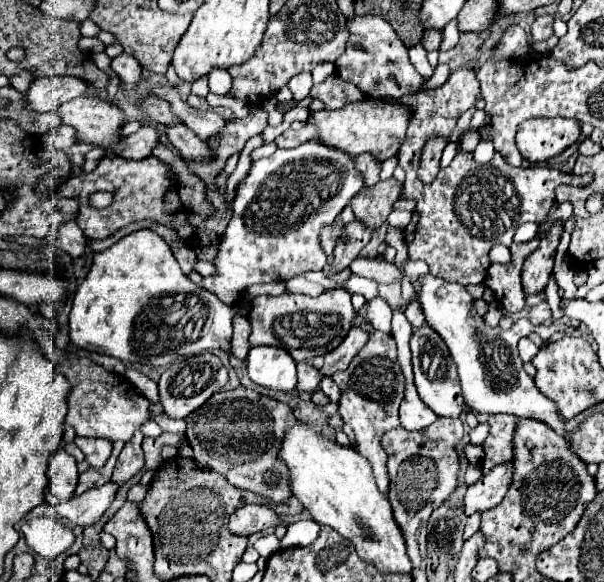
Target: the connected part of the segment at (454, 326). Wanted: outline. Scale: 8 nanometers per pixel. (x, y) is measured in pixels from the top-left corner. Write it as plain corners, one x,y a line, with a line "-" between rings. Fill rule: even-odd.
426,274
420,278
420,288
414,290
412,300
416,300
420,304
426,324
430,324
430,328
434,332
438,332
438,336
442,336
442,340
446,342
450,356
458,366
464,400
472,410
486,412
486,414
504,412
504,414
512,414
518,418
540,420
540,422
546,422
546,426
550,426
552,430
556,430
558,436
568,440
568,430
564,430
566,420
562,416
558,416
558,406
536,388
534,380
522,368
522,360
518,356
516,344
520,338
528,336
534,330
534,326
528,320
524,320
524,318
516,320
510,330
492,328
476,312
474,298
462,284
436,278
432,274
-
496,338
500,338
510,348
510,364
506,368
486,366
486,358
482,354
482,344
492,342

